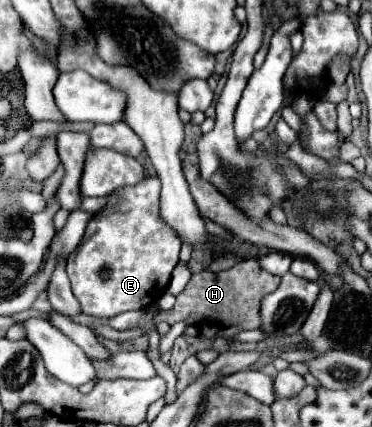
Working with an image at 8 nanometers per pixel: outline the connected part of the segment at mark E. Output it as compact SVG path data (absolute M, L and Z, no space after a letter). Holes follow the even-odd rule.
M145 177L143 183L107 195L107 205L93 213L81 243L67 257L67 275L83 313L115 317L153 305L159 293L163 295L167 289L171 271L179 261L181 243L159 217L159 189L157 177ZM101 269L109 269L107 281L99 277Z

